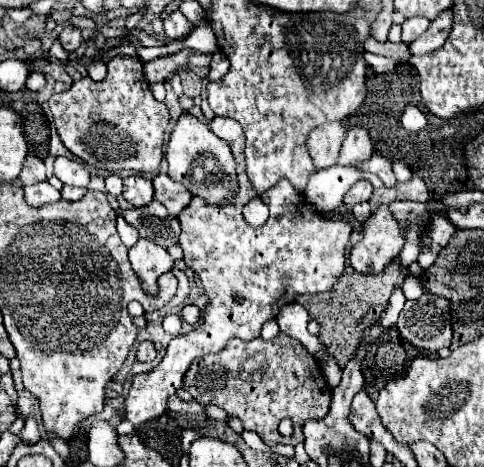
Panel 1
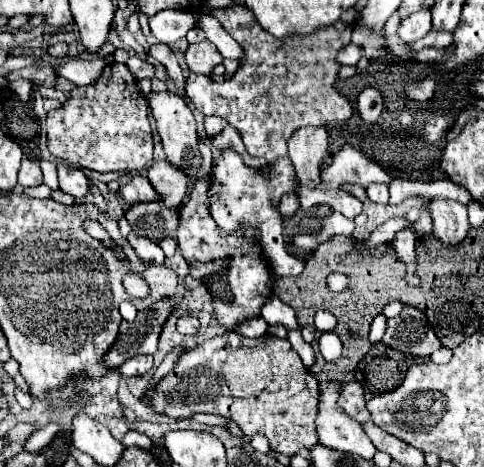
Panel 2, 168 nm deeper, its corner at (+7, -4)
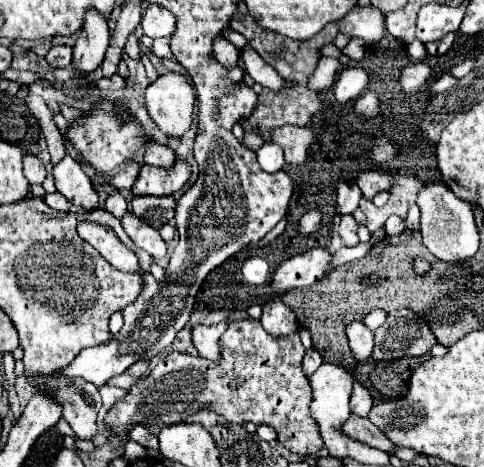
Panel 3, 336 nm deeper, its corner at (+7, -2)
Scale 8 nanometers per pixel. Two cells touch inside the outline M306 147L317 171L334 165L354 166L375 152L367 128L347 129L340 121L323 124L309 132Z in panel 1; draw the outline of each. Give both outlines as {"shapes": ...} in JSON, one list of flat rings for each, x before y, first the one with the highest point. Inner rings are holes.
{"shapes":[[[340,121,329,122,309,132,306,147,317,171,337,165,347,128]],[[364,126,347,129,347,136,342,143,337,165,354,166,371,158,375,152,370,133]]]}

